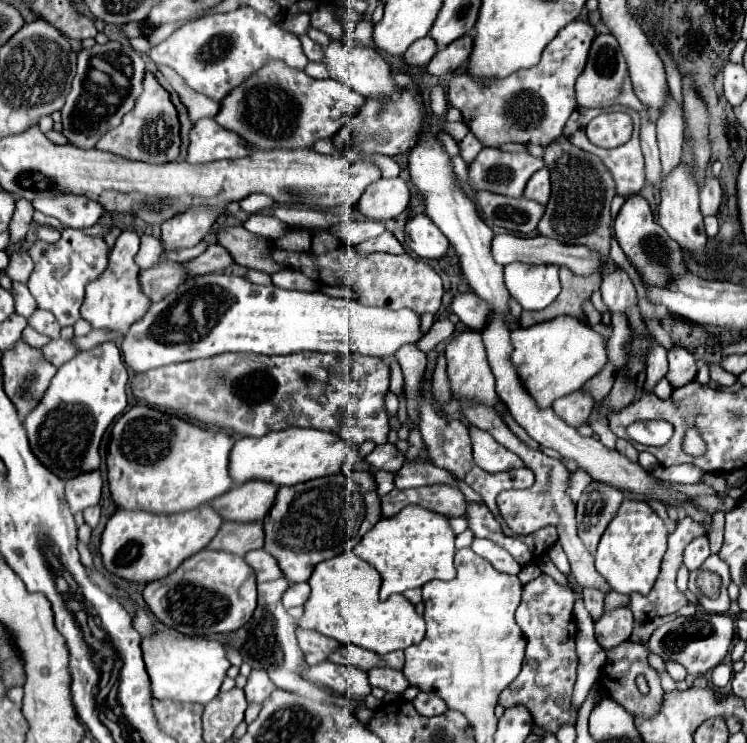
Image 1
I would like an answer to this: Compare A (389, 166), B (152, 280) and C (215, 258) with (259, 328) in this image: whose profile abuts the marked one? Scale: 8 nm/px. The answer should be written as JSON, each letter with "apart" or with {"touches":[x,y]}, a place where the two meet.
{"A":"apart","B":{"touches":[170,292]},"C":{"touches":[207,273]}}

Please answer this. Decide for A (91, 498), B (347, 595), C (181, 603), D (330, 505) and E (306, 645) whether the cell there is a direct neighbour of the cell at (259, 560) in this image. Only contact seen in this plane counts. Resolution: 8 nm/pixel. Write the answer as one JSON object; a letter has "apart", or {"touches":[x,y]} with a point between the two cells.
{"A":"apart","B":"apart","C":{"touches":[252,569]},"D":{"touches":[274,558]},"E":"apart"}

